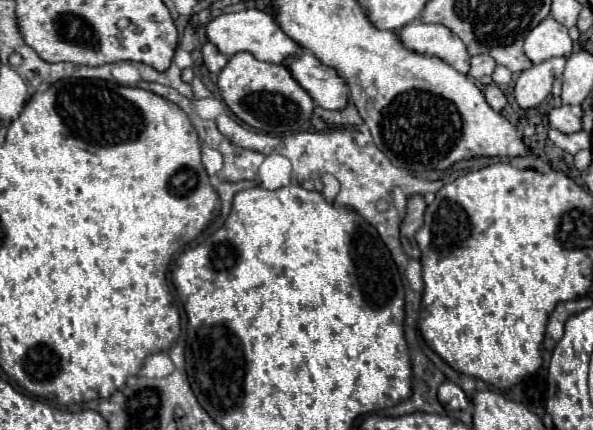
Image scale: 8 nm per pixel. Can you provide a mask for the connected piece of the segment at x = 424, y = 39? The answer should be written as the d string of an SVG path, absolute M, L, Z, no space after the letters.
M422 21L408 23L398 33L400 43L414 53L438 57L456 71L468 75L470 55L456 33L444 25L426 25Z

